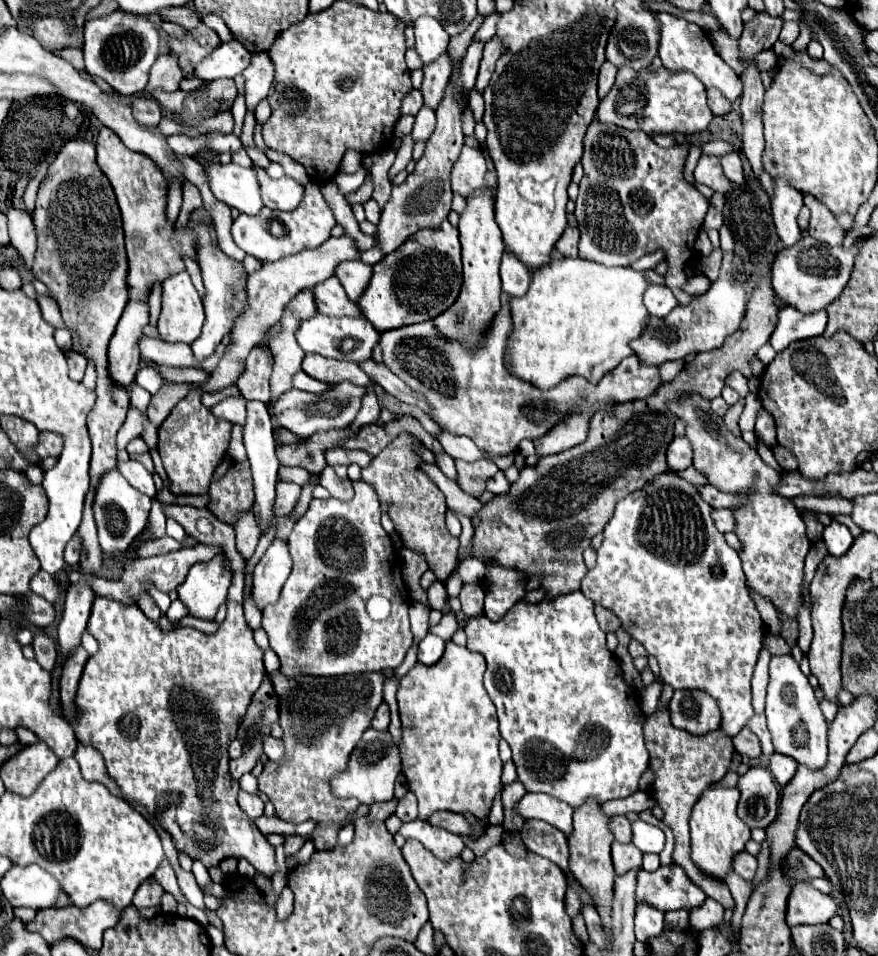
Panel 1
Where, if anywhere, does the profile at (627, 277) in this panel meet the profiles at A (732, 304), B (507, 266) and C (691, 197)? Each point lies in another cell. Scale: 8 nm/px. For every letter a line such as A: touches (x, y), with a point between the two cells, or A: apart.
A: touches (637, 336)
B: touches (526, 291)
C: touches (602, 263)

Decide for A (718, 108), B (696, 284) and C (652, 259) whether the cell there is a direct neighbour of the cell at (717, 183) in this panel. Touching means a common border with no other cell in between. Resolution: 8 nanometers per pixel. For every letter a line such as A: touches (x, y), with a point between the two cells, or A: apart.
A: apart
B: apart
C: apart

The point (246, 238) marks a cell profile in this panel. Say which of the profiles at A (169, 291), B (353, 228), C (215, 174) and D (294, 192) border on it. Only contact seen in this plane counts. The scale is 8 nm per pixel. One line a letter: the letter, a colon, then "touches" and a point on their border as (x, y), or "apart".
A: apart
B: touches (328, 205)
C: touches (252, 214)
D: touches (287, 210)

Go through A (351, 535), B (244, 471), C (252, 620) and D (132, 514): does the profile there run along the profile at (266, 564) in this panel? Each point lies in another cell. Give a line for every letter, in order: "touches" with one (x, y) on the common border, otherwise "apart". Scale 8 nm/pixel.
A: touches (286, 579)
B: apart
C: touches (254, 603)
D: apart

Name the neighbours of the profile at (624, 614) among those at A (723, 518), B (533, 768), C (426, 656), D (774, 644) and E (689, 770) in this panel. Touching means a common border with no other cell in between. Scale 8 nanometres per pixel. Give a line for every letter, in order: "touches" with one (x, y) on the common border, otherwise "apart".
A: touches (714, 523)
B: touches (587, 597)
C: apart
D: touches (763, 637)
E: touches (725, 734)

